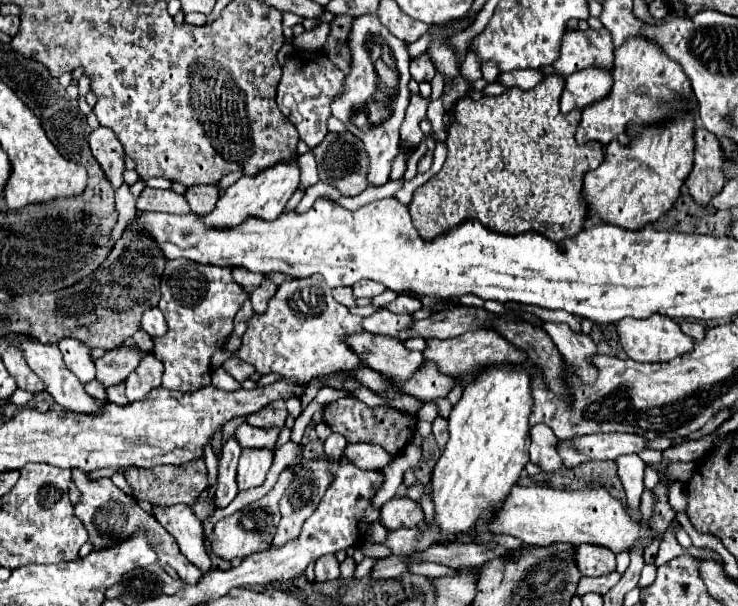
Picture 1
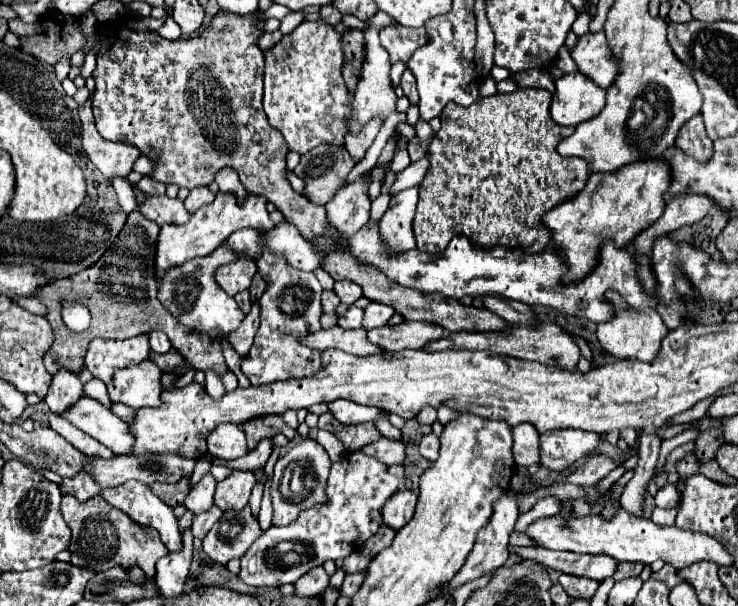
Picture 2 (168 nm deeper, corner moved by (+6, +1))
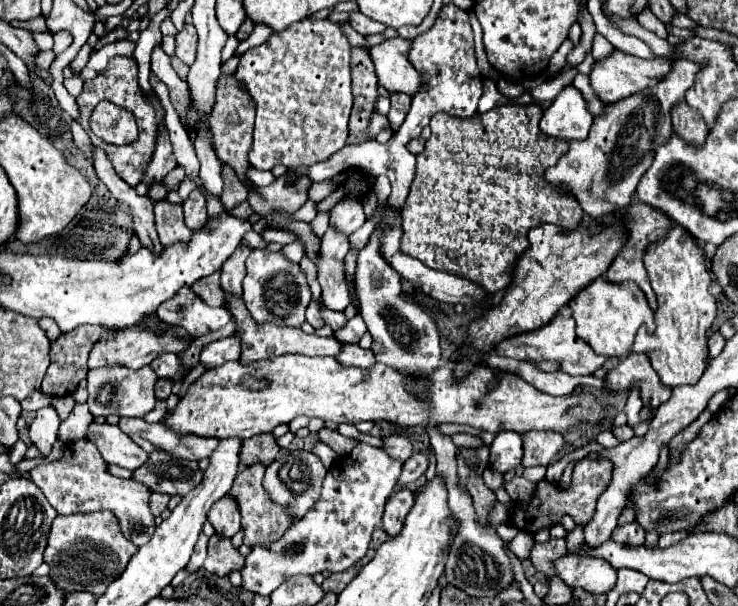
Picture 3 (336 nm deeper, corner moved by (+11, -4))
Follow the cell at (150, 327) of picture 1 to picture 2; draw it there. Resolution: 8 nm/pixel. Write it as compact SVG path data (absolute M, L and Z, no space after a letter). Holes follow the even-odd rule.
M153 331L153 333L147 333L149 337L149 345L153 351L157 353L167 353L171 349L171 343L169 343L169 337L165 337L165 333L161 331Z

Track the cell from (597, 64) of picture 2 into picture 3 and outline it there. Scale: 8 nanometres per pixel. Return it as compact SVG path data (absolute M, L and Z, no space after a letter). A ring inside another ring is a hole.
M614 50L608 58L604 58L600 62L594 62L590 82L592 82L592 88L596 90L596 94L600 96L600 100L604 100L606 104L614 104L622 98L628 98L632 94L638 94L646 88L656 86L656 82L660 82L670 70L672 70L672 62L668 58L642 60L642 58L624 54L620 50Z

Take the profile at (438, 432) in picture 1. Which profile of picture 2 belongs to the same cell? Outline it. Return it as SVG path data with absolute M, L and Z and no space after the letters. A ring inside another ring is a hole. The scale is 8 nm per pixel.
M431 431L431 433L427 433L423 439L421 439L421 445L419 445L419 451L421 451L421 455L425 457L425 459L429 459L429 461L435 461L437 459L437 451L439 451L439 437Z

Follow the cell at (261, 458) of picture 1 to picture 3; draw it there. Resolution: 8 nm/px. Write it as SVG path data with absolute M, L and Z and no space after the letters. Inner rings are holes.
M224 496L208 510L208 522L214 526L218 536L232 538L240 530L240 512L230 496Z

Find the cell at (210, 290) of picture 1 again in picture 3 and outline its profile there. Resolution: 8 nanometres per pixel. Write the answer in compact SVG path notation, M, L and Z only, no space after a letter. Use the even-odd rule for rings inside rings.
M182 288L176 298L162 302L156 316L166 324L186 328L194 338L220 330L232 320L228 310L206 306L190 288Z

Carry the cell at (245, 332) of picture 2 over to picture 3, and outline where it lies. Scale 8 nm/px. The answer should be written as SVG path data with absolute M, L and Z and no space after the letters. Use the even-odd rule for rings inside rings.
M236 336L210 342L200 352L200 364L204 366L204 370L214 370L228 360L238 360L238 358L240 358L240 338Z

